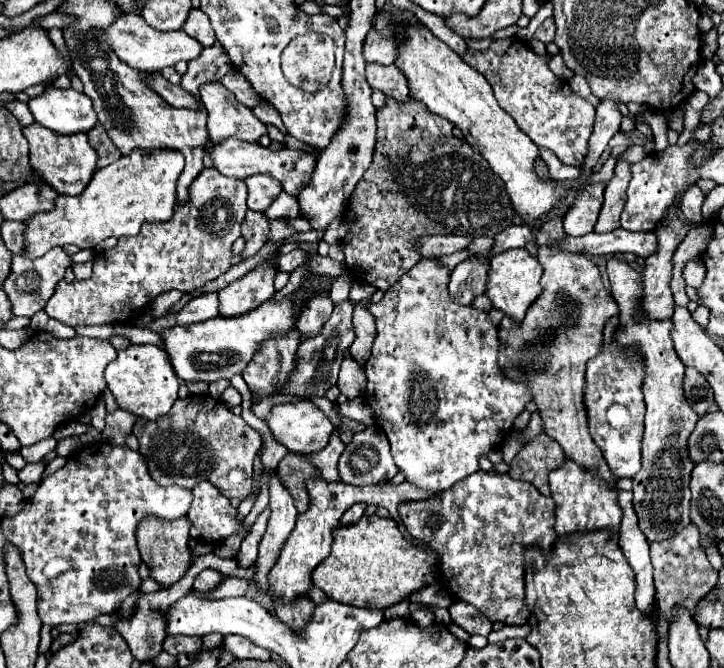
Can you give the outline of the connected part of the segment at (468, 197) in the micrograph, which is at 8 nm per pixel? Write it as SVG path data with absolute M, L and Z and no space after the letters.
M394 99L386 101L386 107L376 113L378 131L374 159L364 171L364 177L356 185L350 207L346 211L346 223L350 227L348 235L342 241L348 269L356 271L364 283L374 285L376 289L388 291L406 271L410 271L420 255L412 251L412 241L420 235L468 235L470 239L478 237L496 237L496 233L512 225L512 201L506 195L504 183L488 167L488 161L478 153L476 147L468 145L462 139L452 135L454 125L428 111L424 103L410 99L408 103L396 103Z

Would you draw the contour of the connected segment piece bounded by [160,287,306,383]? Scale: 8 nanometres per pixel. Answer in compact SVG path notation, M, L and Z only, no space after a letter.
M300 287L298 291L286 295L282 301L276 301L274 297L264 301L260 307L238 315L238 317L214 317L204 323L192 323L192 325L180 325L170 327L162 331L164 349L170 355L172 367L180 379L186 381L218 381L218 379L232 379L238 373L244 373L244 367L248 367L252 355L260 349L260 343L276 333L284 335L284 331L290 331L296 321L296 309L304 301L306 287Z

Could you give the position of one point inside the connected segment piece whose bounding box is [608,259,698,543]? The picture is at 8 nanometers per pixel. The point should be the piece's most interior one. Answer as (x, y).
(661, 496)

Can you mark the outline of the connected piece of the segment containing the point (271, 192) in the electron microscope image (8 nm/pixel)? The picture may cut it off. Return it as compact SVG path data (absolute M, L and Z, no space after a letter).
M252 175L246 179L248 185L248 209L264 211L282 191L282 185L268 175Z

